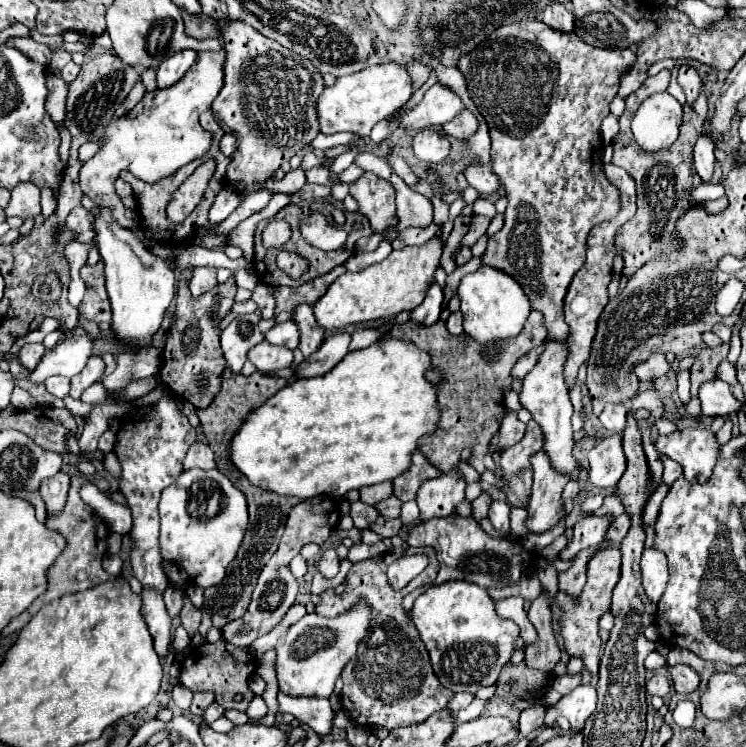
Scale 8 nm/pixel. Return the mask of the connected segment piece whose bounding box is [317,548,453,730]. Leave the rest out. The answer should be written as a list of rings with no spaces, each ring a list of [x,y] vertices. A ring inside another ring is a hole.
[[[433,548],[425,550],[429,554],[429,566],[403,590],[393,590],[385,580],[389,562],[385,560],[385,554],[381,554],[377,558],[369,558],[351,566],[347,574],[347,590],[343,592],[343,596],[335,596],[333,590],[321,594],[323,600],[317,606],[317,612],[323,616],[339,616],[339,612],[349,610],[357,600],[365,600],[373,608],[373,624],[369,624],[365,640],[361,640],[361,644],[357,646],[357,654],[341,672],[341,678],[345,682],[341,690],[341,706],[351,712],[353,722],[359,726],[383,726],[387,730],[413,726],[443,710],[453,698],[453,692],[441,686],[437,676],[433,674],[429,654],[419,638],[419,632],[413,626],[409,614],[401,608],[401,600],[405,594],[423,584],[433,584],[439,572]]]

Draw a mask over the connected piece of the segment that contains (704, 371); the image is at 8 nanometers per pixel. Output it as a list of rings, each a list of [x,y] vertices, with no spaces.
[[[723,344],[719,348],[707,348],[695,358],[695,362],[691,366],[691,394],[697,396],[699,384],[715,378],[715,370],[717,370],[719,362],[727,358],[727,352],[729,352],[729,346]]]

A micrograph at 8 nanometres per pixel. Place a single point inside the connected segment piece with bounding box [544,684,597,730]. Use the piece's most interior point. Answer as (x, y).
(576, 706)

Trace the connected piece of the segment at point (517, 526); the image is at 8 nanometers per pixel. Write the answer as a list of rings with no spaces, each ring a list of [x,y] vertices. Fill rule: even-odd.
[[[511,506],[511,514],[509,514],[509,520],[511,520],[511,534],[517,536],[517,538],[523,538],[527,536],[527,528],[525,528],[525,518],[527,518],[527,510],[525,508],[515,508]]]

